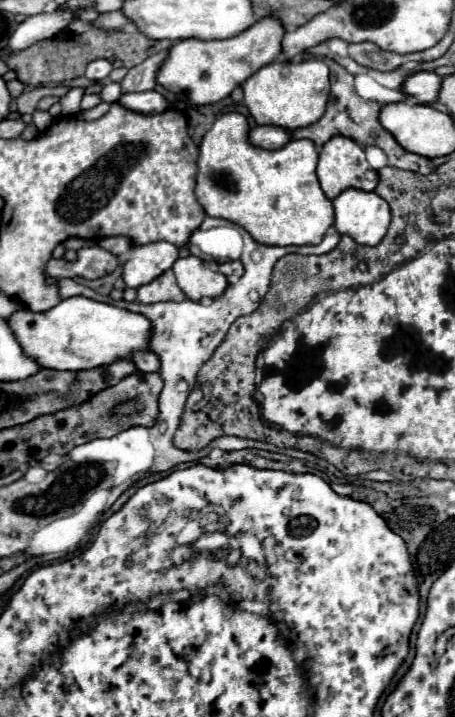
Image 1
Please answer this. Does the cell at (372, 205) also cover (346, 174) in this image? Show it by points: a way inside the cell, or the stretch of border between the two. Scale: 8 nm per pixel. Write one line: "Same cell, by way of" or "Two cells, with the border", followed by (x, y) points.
Two cells, with the border (332, 200), (336, 199), (336, 197), (338, 197), (340, 193), (346, 191), (346, 189), (361, 189), (362, 191), (374, 192)

